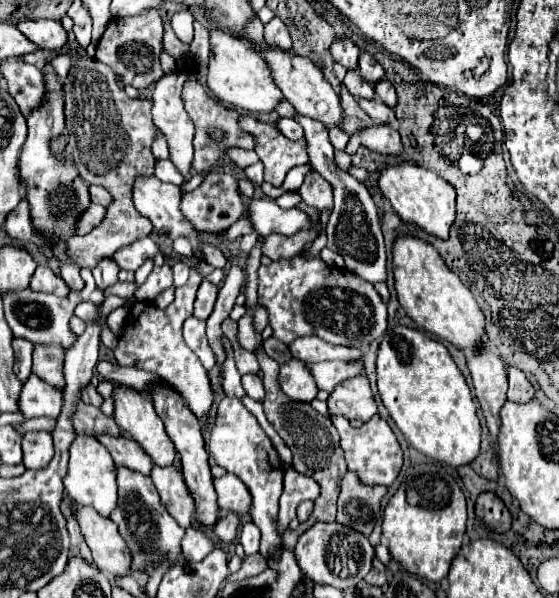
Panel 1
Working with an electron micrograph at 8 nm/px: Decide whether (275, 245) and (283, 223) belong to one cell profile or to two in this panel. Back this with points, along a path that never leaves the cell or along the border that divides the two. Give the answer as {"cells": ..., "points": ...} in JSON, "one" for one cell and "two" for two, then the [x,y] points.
{"cells":"two","points":[[264,240],[268,236],[270,236],[270,234],[273,233],[284,236],[293,236],[294,234],[296,234],[296,232],[312,229]]}

